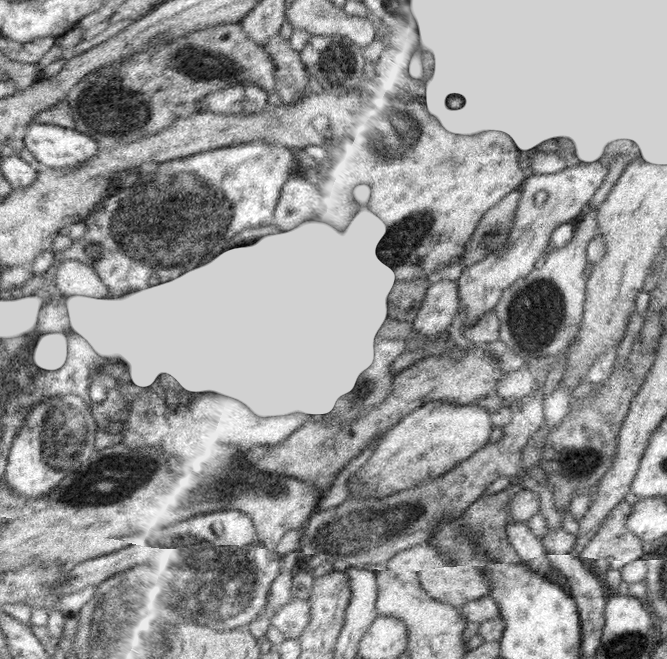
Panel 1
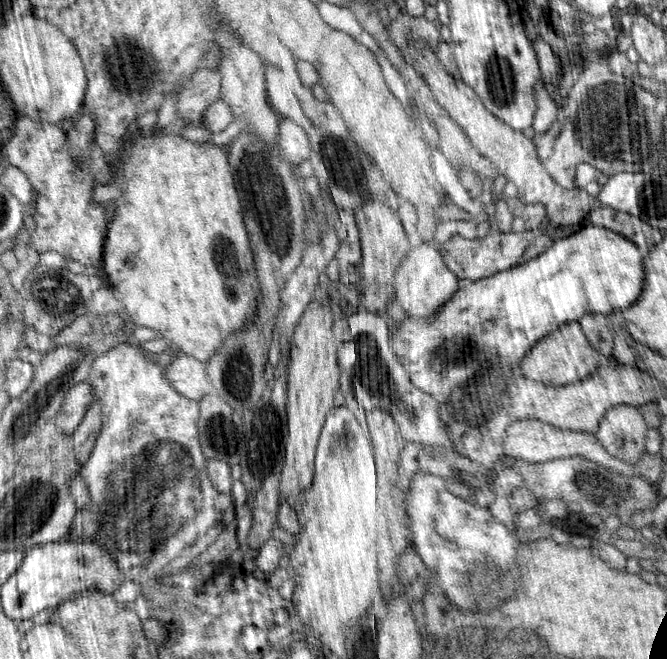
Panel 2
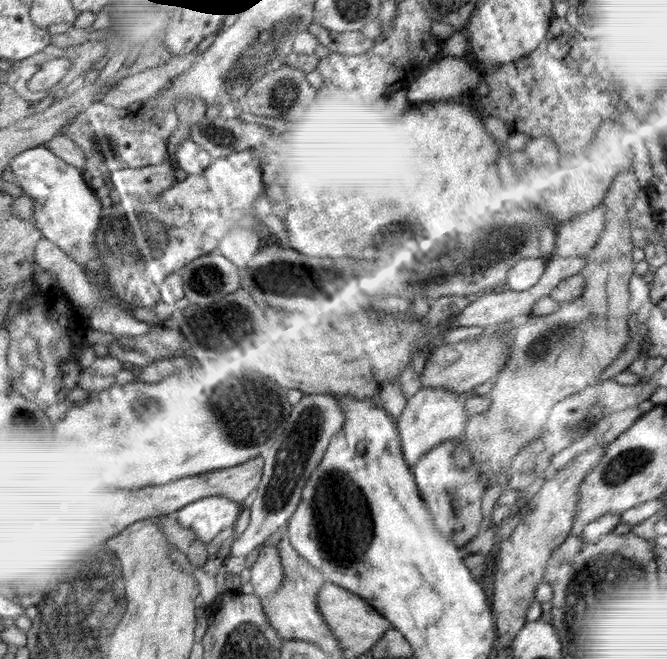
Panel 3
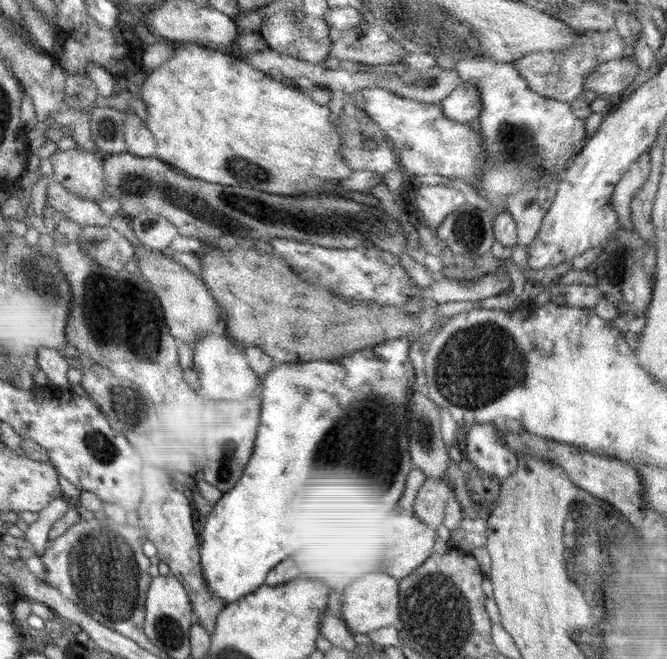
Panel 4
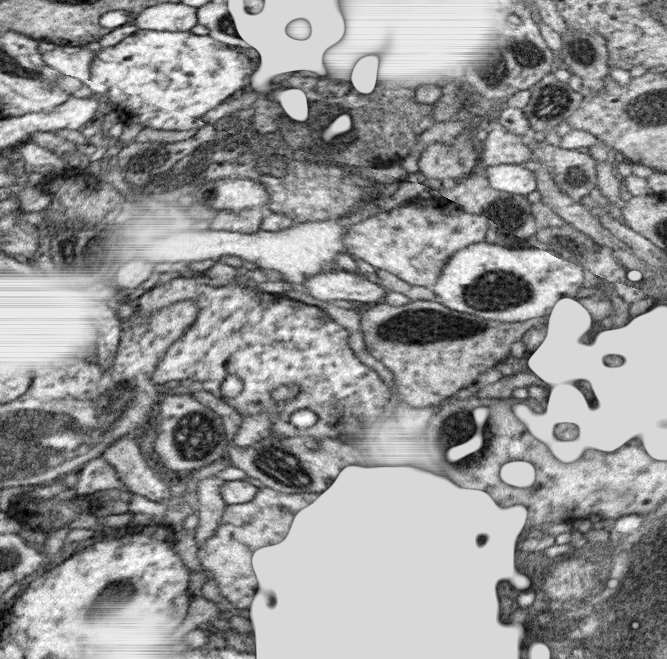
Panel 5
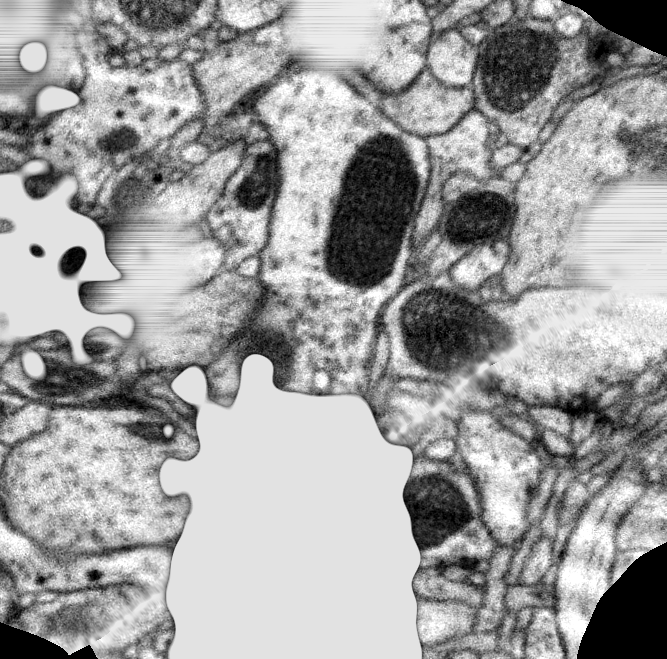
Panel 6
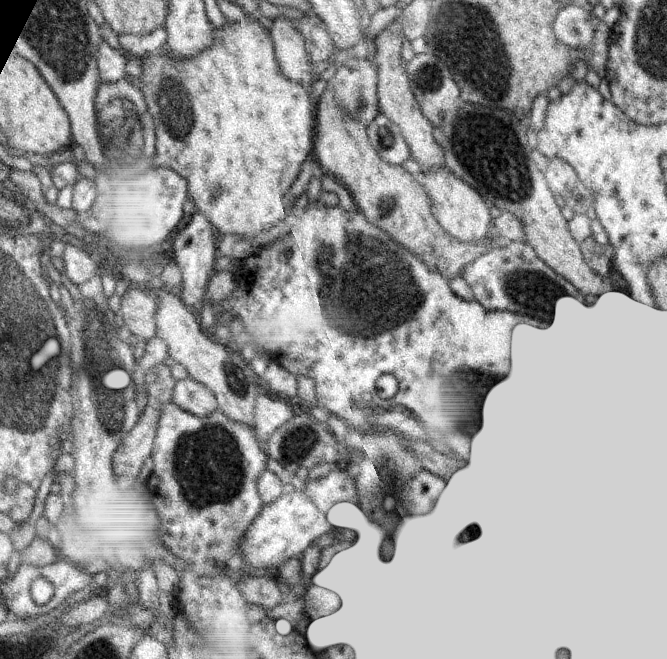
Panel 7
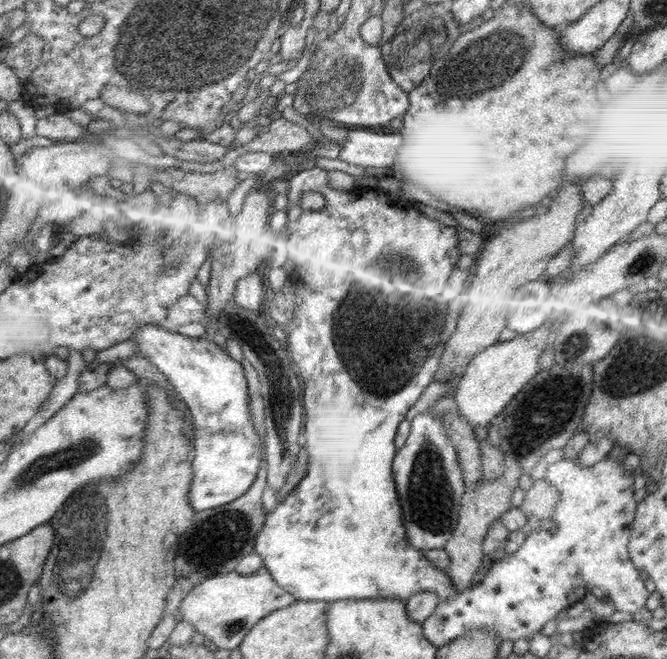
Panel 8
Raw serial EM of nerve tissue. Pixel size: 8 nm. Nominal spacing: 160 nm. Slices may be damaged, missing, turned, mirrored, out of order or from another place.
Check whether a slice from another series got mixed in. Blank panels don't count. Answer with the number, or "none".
5

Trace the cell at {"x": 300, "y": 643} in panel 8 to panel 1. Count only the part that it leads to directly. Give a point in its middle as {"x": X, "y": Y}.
{"x": 451, "y": 575}

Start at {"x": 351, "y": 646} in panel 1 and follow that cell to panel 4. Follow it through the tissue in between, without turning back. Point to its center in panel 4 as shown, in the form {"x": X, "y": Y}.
{"x": 434, "y": 495}

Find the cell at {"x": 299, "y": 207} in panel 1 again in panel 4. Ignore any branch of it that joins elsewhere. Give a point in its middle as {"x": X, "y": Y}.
{"x": 436, "y": 203}

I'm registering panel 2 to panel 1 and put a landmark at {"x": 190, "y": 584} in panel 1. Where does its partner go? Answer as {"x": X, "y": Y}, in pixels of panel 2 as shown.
{"x": 486, "y": 603}

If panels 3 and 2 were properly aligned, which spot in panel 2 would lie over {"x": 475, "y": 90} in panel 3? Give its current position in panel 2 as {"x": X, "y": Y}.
{"x": 96, "y": 118}

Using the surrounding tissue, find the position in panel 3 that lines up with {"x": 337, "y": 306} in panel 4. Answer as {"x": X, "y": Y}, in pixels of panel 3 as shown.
{"x": 351, "y": 345}

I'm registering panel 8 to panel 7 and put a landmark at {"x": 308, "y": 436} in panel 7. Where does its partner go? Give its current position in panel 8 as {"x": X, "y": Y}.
{"x": 250, "y": 324}

